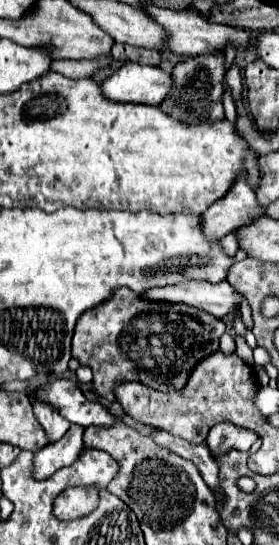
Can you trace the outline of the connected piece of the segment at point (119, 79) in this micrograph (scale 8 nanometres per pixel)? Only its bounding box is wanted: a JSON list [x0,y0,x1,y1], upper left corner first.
[100,63,172,107]

